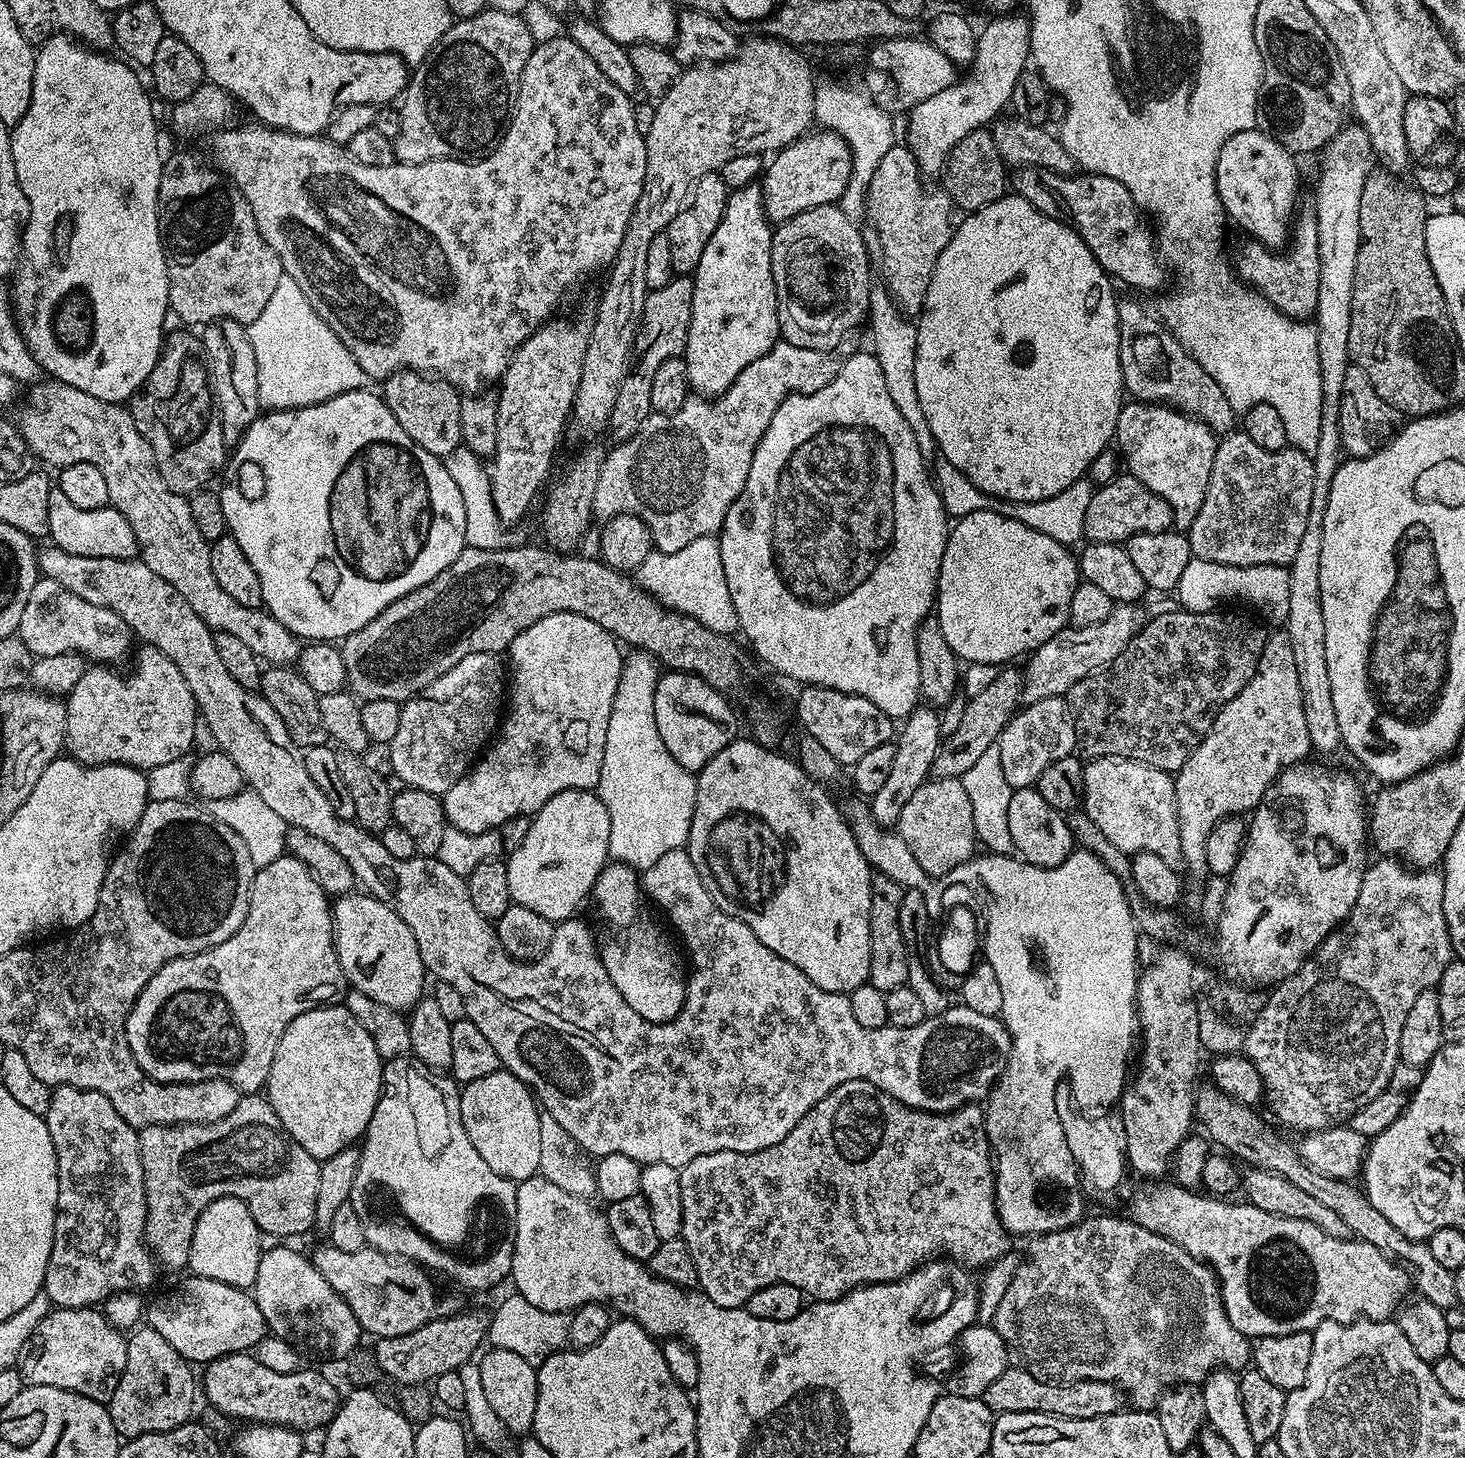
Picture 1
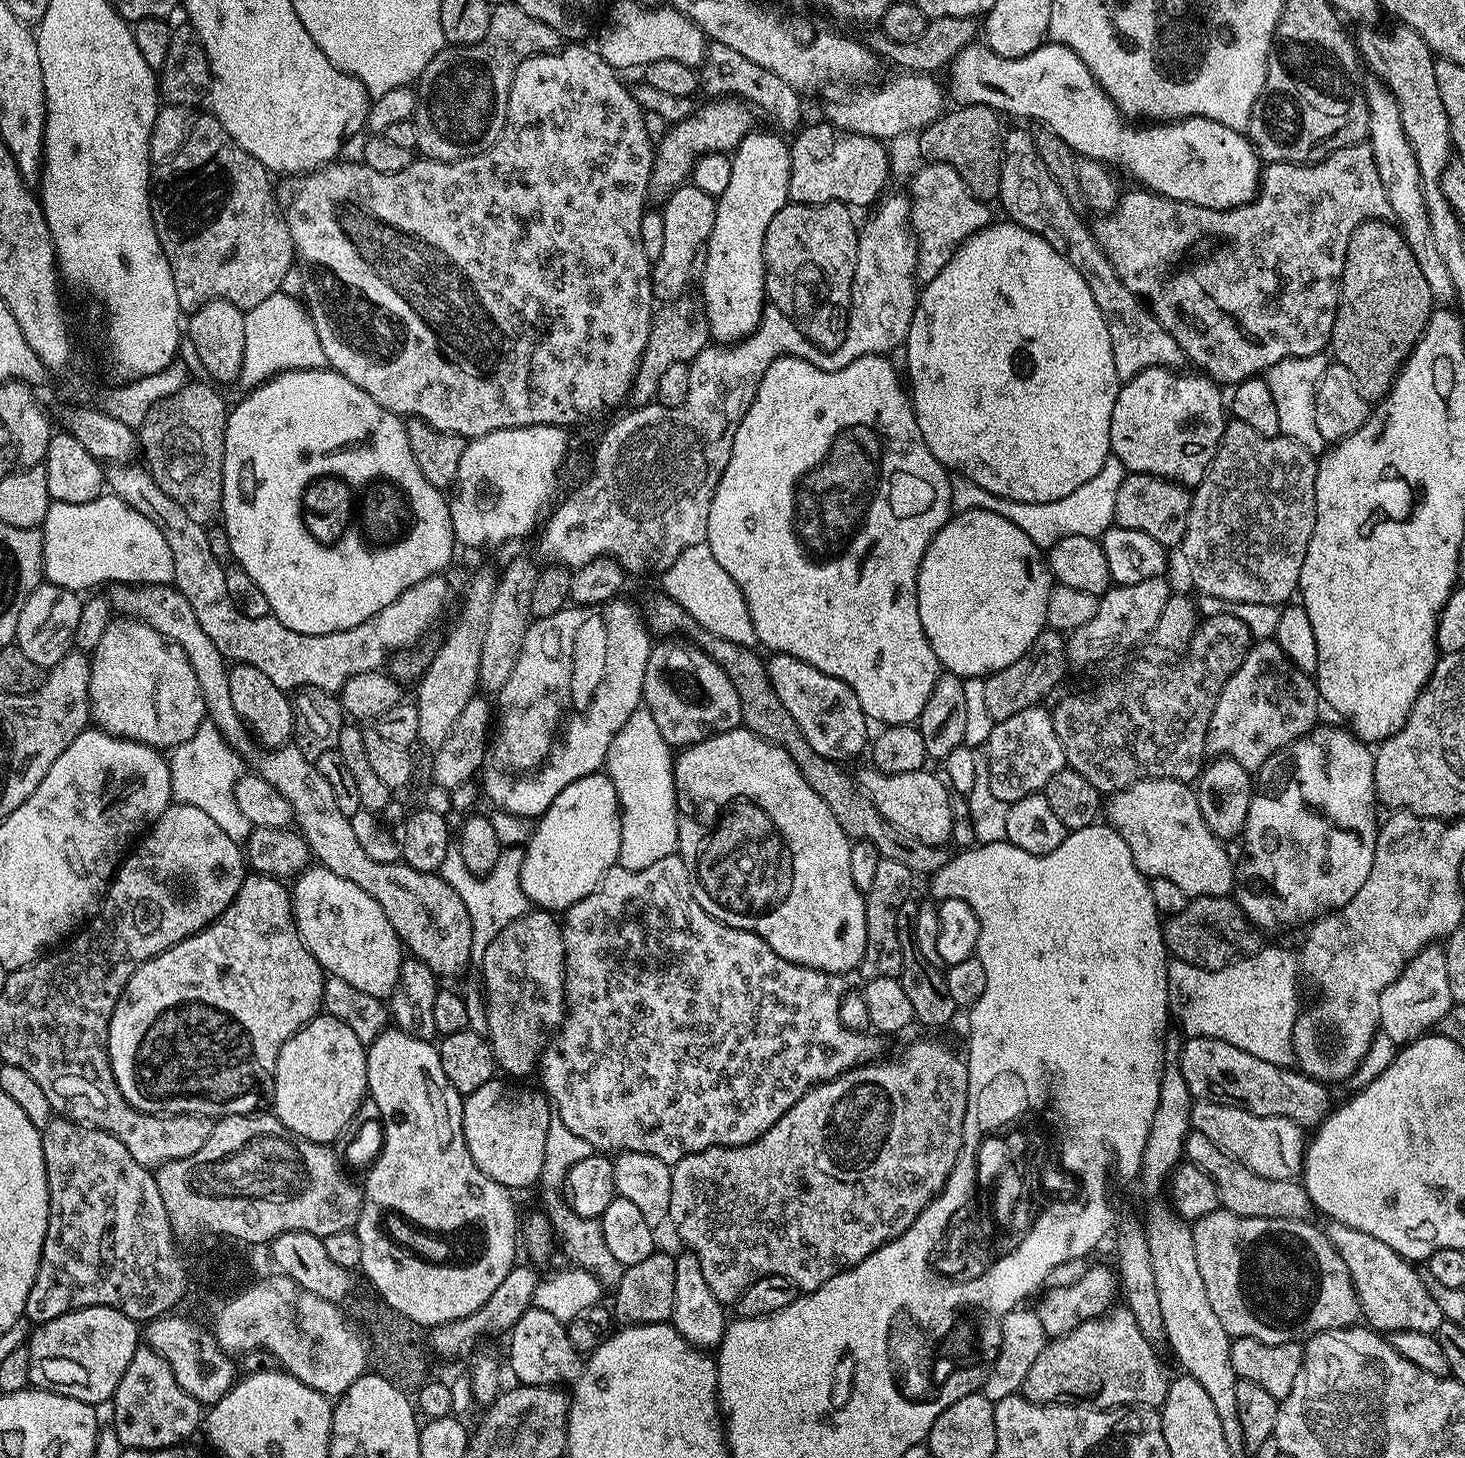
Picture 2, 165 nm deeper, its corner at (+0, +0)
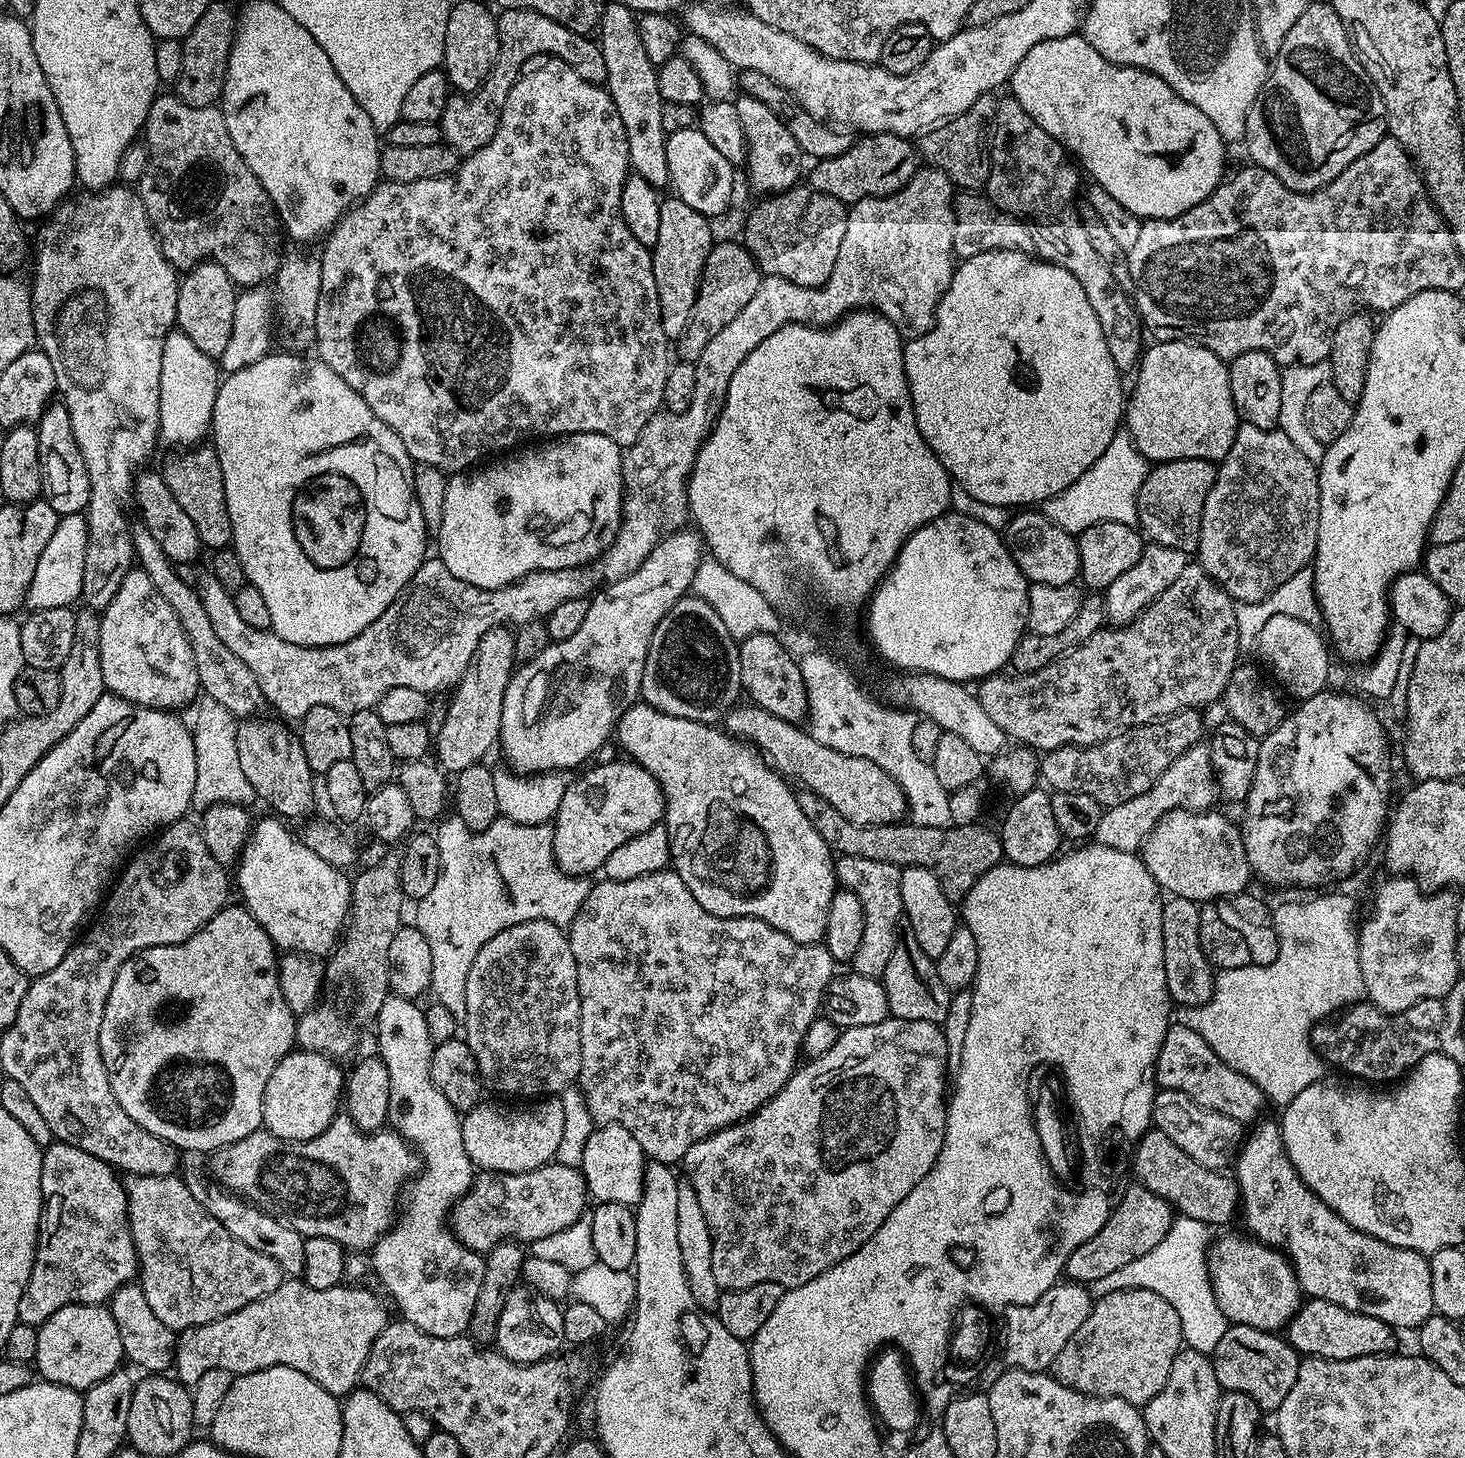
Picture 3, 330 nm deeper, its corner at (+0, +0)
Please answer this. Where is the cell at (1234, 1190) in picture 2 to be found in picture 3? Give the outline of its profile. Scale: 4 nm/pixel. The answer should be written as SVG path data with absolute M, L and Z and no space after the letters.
M1155 1130L1145 1132L1134 1149L1135 1179L1146 1190L1158 1194L1167 1204L1171 1204L1181 1217L1197 1219L1209 1226L1230 1223L1232 1215L1235 1212L1237 1215L1241 1207L1240 1187L1231 1175L1223 1176L1222 1173L1223 1171L1194 1162L1194 1158L1190 1158L1186 1150L1174 1146L1174 1142L1166 1138L1166 1134Z

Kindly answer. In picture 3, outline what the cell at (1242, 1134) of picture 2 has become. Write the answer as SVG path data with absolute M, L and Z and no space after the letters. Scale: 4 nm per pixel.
M1160 1088L1154 1098L1152 1107L1152 1123L1155 1131L1166 1134L1174 1146L1179 1146L1181 1150L1186 1150L1194 1162L1198 1162L1207 1168L1219 1169L1220 1164L1224 1164L1237 1155L1242 1143L1242 1132L1240 1136L1241 1121L1230 1118L1226 1114L1218 1114L1214 1110L1206 1110L1194 1102L1186 1094L1178 1090Z

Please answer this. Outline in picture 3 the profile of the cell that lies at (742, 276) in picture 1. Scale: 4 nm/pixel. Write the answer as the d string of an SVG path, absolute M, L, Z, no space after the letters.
M743 94L737 95L734 100L738 110L738 118L742 122L744 137L748 143L748 184L756 194L771 194L784 192L788 188L797 187L800 176L800 160L802 153L798 142L794 142L794 134L786 130L786 126L763 102L758 98L750 98Z

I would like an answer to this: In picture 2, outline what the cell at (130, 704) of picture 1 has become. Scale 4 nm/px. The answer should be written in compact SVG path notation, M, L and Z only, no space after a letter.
M114 618L90 659L88 711L100 731L157 750L171 750L194 738L206 719L204 695L179 644L171 644L143 620Z

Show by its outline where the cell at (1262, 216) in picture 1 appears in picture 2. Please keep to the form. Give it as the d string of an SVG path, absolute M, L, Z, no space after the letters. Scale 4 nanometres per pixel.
M973 42L953 58L951 72L952 92L960 99L957 101L961 105L985 104L997 114L1009 112L1012 116L1040 120L1036 122L1054 130L1054 134L1058 134L1058 138L1062 138L1062 142L1066 142L1066 146L1070 146L1077 157L1101 160L1103 164L1117 169L1120 167L1140 183L1137 185L1157 196L1169 196L1171 200L1185 200L1188 204L1214 210L1237 208L1256 197L1262 175L1262 161L1245 133L1230 130L1230 126L1222 126L1222 122L1201 116L1186 116L1183 120L1137 126L1121 116L1118 106L1104 93L1086 62L1082 62L1082 58L1078 58L1078 54L1066 46L1045 42L1022 58L1002 58L994 54L987 43Z

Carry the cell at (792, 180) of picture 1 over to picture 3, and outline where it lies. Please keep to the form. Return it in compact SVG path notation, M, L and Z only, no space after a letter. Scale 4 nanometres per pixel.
M878 132L861 135L859 139L842 154L815 161L807 180L810 187L851 206L871 196L894 194L902 190L910 178L914 178L918 167L918 148L909 137Z

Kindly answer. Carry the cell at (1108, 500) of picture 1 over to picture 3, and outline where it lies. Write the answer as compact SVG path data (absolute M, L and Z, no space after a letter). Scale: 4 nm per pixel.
M1202 458L1165 460L1149 467L1148 477L1138 490L1139 531L1153 544L1170 546L1174 550L1192 554L1199 549L1202 530L1202 510L1206 506L1206 494L1216 481L1217 465Z

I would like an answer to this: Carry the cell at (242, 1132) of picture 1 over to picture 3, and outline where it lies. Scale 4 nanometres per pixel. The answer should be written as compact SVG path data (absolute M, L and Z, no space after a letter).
M337 1114L332 1120L332 1125L322 1134L318 1134L318 1138L293 1142L278 1138L266 1130L261 1130L211 1153L210 1160L212 1160L211 1179L219 1184L221 1188L227 1188L229 1192L237 1196L243 1196L245 1200L263 1208L269 1216L279 1216L285 1224L289 1224L294 1230L298 1230L301 1236L305 1238L309 1236L334 1238L334 1242L341 1244L345 1250L371 1250L387 1234L398 1215L398 1201L401 1199L402 1189L419 1173L422 1167L422 1161L416 1149L399 1132L395 1130L377 1130L365 1133L347 1114Z

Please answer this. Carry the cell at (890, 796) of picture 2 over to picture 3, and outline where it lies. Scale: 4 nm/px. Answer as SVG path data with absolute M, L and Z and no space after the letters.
M751 702L733 708L722 724L729 736L747 740L752 747L757 748L774 771L779 772L785 780L797 780L801 789L818 794L818 798L830 802L830 806L834 806L842 818L865 826L891 826L905 819L908 802L904 791L894 778L890 778L890 774L886 774L886 770L882 770L882 766L874 766L874 762L864 758L838 754L838 750L822 746L822 742L815 740L807 730L793 721L778 718Z

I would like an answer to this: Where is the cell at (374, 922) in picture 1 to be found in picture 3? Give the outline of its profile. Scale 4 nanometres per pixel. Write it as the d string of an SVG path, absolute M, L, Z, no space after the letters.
M276 818L271 819L257 819L253 823L248 845L240 853L239 861L235 865L234 884L235 887L236 884L240 887L239 899L243 907L254 914L254 918L266 930L277 949L285 953L298 952L317 958L327 957L336 947L346 927L346 917L352 906L349 877L344 877L347 875L341 869L330 866L330 862L318 858L318 854L314 854L314 850L310 850L310 846L306 846L299 835L291 836L287 823Z

